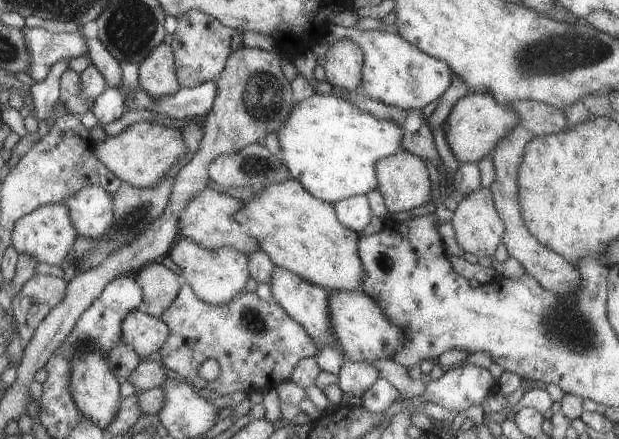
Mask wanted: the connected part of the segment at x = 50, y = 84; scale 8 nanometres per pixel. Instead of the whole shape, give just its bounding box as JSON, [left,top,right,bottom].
[32,59,70,120]

